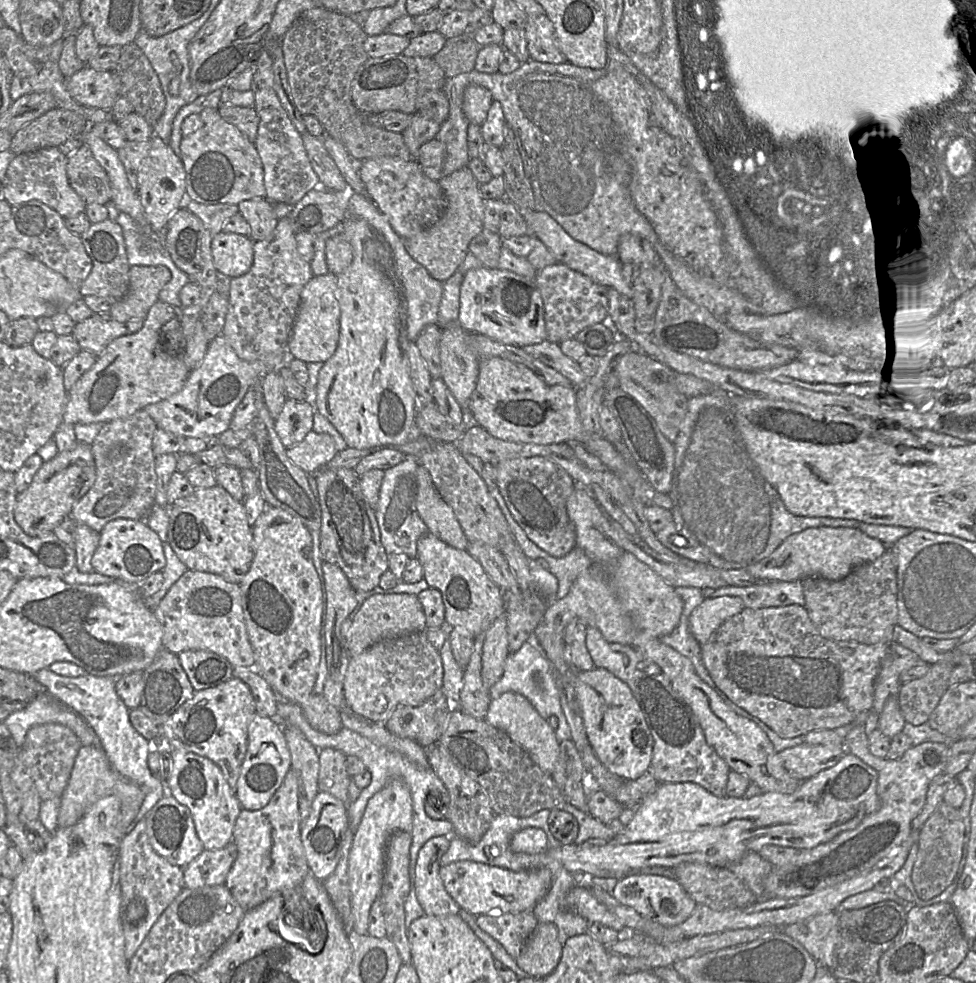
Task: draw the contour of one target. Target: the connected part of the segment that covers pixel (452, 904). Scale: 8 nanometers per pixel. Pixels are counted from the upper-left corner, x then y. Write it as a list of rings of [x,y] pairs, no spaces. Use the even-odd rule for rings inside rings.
[[[449,836],[429,839],[420,848],[413,874],[413,890],[426,915],[445,916],[462,910],[446,891],[440,876],[441,858],[450,845]]]

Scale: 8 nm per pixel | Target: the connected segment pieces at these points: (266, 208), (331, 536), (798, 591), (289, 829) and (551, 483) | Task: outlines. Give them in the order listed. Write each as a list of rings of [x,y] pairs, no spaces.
[[[253,198],[237,204],[239,213],[247,221],[254,241],[266,240],[275,230],[278,219],[272,203],[266,198]]]
[[[328,467],[312,474],[315,475],[318,500],[322,511],[320,549],[323,561],[339,566],[356,591],[370,591],[378,587],[382,574],[389,568],[388,554],[380,539],[376,511],[362,493],[360,476],[354,469]]]
[[[802,581],[762,582],[749,587],[725,586],[715,590],[708,598],[738,597],[745,608],[762,609],[789,605],[805,606]]]
[[[293,770],[287,772],[282,784],[266,806],[257,811],[241,810],[234,825],[232,843],[236,845],[238,853],[224,884],[245,911],[260,905],[275,894],[301,885],[310,869],[301,840],[298,780]]]
[[[542,457],[513,458],[494,464],[496,484],[515,521],[527,537],[553,557],[562,557],[576,546],[574,524],[567,514],[567,500],[575,481],[559,465]]]

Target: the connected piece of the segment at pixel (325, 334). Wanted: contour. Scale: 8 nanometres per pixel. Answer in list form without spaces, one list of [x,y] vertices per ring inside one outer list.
[[[335,274],[313,276],[300,294],[298,311],[287,342],[290,358],[305,363],[328,360],[335,352],[339,340],[340,307],[336,297],[338,278]]]

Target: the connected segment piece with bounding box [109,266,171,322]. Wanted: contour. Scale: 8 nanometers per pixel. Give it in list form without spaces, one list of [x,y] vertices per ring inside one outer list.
[[[130,266],[128,293],[121,301],[111,305],[110,315],[119,322],[144,319],[159,300],[160,291],[170,279],[171,273],[164,266]]]

